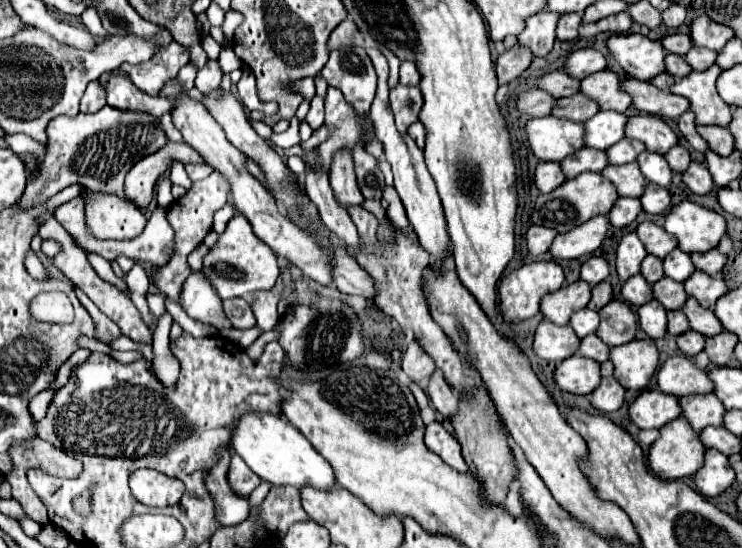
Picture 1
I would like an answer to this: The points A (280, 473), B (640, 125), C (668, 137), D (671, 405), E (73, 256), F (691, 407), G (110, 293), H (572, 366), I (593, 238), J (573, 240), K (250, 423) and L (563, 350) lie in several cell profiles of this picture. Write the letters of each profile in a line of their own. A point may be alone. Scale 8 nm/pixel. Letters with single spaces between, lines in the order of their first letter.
A K
B C
D
E G
F
H
I J
L

